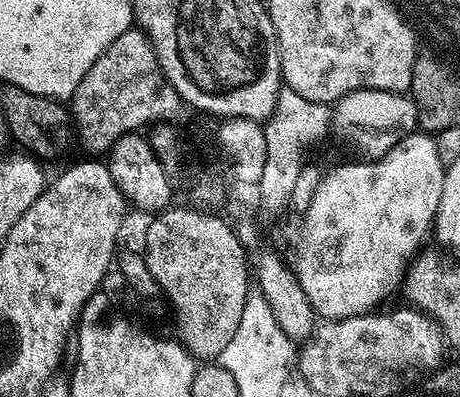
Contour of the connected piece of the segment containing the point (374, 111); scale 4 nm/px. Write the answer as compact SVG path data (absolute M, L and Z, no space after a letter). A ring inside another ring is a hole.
M353 90L334 103L333 109L330 111L330 129L333 134L336 134L343 142L348 142L353 149L356 150L356 155L362 156L364 159L370 160L372 158L380 158L385 152L389 152L389 148L393 148L401 141L406 134L412 133L416 129L417 123L415 121L415 103L411 101L407 94L394 94L393 92L385 92L384 90Z

